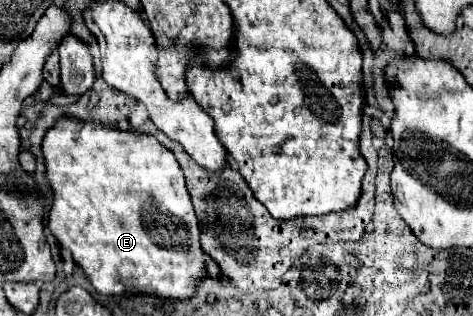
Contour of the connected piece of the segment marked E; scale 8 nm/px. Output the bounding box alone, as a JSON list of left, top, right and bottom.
[41,117,207,299]

